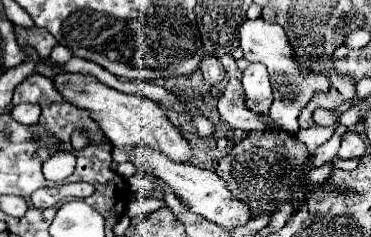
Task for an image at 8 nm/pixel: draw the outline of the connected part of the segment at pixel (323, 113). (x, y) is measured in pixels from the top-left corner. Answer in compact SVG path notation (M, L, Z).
M328 109L314 111L314 121L318 125L334 125L334 123L338 123L338 119L340 119L340 115L336 111L328 111Z

